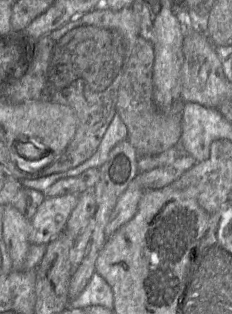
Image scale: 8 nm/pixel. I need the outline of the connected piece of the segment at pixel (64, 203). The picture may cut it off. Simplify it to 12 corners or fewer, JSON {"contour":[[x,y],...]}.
{"contour":[[45,197],[31,219],[30,245],[63,233],[78,200]]}

